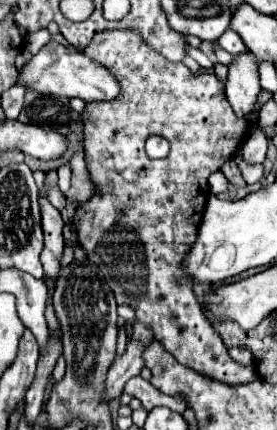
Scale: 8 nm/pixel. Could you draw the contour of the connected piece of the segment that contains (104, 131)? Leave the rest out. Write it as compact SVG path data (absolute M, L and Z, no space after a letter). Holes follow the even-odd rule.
M139 30L99 32L83 52L115 74L121 84L121 96L111 102L87 104L87 110L81 116L85 124L85 162L91 180L95 180L97 186L97 194L75 212L81 248L103 272L117 304L131 306L137 312L137 320L153 328L155 340L161 342L179 364L231 386L253 382L257 376L255 366L241 366L229 356L221 336L213 330L211 322L207 322L191 290L191 282L183 278L183 258L195 244L205 210L207 178L235 156L251 126L249 118L237 118L233 114L223 84L215 74L191 74L183 62L169 62L143 42ZM149 136L163 136L169 140L171 150L167 158L151 160L145 154L145 140Z

